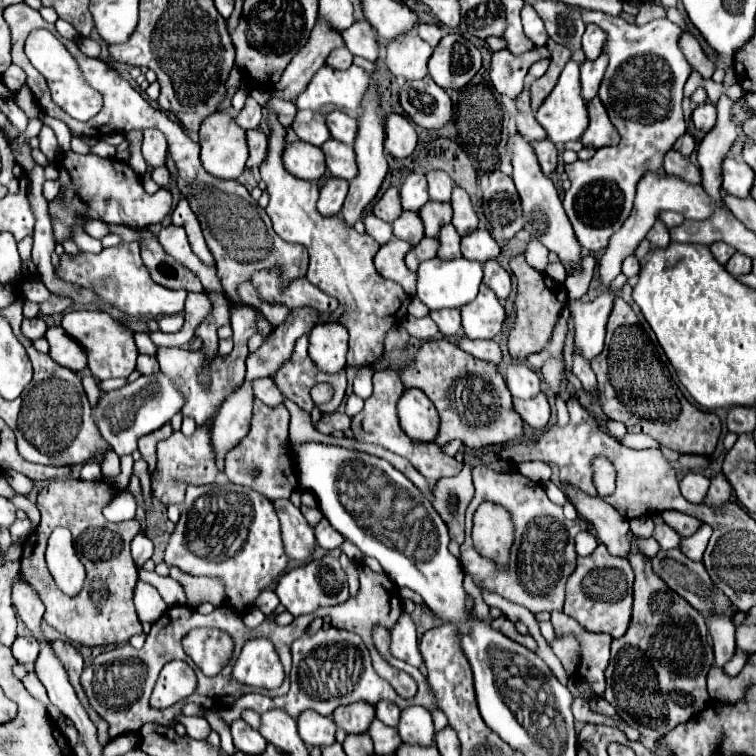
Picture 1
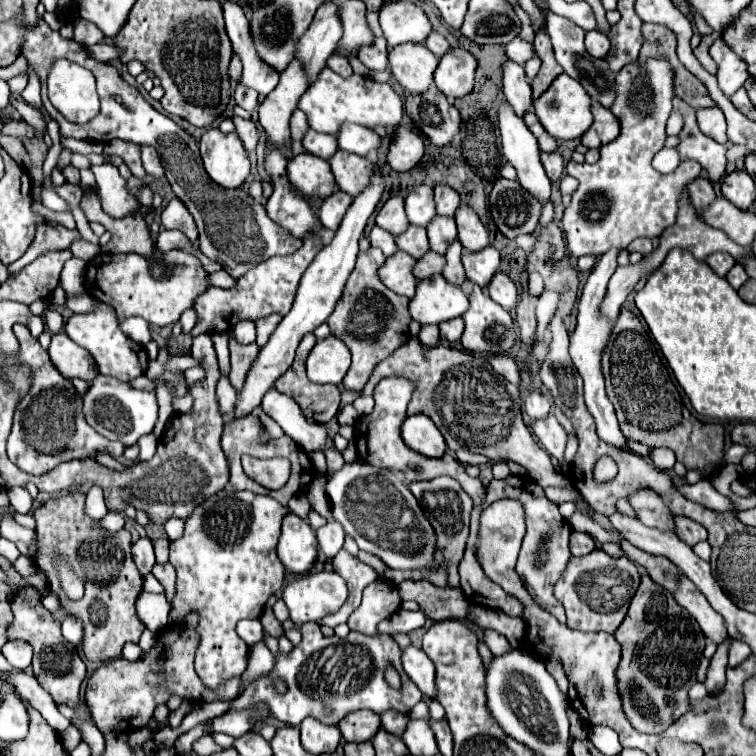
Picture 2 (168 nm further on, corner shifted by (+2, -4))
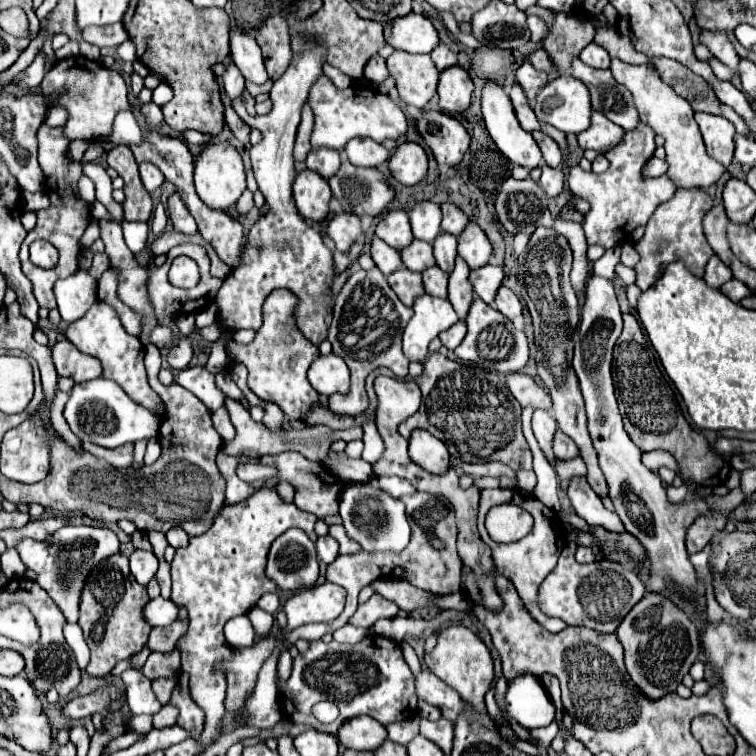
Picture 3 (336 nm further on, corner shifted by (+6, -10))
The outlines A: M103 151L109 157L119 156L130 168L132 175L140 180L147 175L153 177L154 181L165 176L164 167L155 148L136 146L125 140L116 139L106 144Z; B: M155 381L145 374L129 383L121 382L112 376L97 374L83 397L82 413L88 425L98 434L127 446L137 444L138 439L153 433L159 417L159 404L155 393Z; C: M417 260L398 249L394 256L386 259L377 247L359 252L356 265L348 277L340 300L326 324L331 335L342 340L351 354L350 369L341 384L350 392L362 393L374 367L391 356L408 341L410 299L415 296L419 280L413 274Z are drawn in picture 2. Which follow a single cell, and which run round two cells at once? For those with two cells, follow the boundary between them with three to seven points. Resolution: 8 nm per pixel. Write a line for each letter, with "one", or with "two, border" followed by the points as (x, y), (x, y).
A: two, border (141, 147), (140, 160), (147, 174)
B: two, border (127, 383), (137, 389), (145, 388), (154, 393)
C: two, border (386, 259), (378, 269), (377, 276), (387, 287), (409, 299)

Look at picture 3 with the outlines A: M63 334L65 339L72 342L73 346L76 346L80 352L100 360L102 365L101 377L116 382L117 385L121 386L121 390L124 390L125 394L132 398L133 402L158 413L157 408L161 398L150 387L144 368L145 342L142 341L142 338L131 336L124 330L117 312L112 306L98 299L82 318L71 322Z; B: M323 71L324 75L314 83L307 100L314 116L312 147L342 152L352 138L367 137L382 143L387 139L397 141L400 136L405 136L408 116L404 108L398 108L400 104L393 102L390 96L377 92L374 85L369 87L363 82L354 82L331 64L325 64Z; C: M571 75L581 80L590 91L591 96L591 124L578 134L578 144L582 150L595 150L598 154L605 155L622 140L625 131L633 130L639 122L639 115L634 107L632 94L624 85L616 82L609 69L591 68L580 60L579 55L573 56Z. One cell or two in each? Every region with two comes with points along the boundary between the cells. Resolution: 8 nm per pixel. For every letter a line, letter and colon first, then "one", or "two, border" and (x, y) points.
A: one
B: two, border (324, 75), (340, 88), (347, 87), (354, 82)
C: two, border (593, 111), (601, 111), (624, 131)

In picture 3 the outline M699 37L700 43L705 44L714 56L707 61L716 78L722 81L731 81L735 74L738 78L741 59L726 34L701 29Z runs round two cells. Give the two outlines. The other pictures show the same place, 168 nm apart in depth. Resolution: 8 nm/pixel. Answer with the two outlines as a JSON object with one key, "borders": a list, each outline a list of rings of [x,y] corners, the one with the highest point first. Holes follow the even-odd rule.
{"borders":[[[[701,29],[700,34],[700,43],[705,44],[708,47],[708,50],[712,53],[714,58],[717,58],[718,61],[723,62],[724,65],[733,72],[733,75],[736,74],[738,78],[739,65],[740,65],[740,56],[736,53],[736,49],[733,44],[729,42],[726,34],[720,32],[709,32],[709,30]]],[[[710,58],[708,65],[712,69],[712,73],[716,75],[716,78],[719,78],[722,81],[731,81],[733,78],[733,72],[727,68],[723,62],[718,61],[717,58]]]]}

